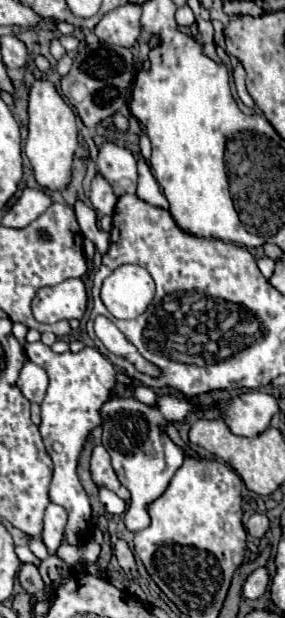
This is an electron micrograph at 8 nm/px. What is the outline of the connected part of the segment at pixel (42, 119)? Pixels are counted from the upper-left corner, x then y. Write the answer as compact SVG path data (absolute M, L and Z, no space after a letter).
M35 80L29 90L29 138L25 154L35 170L35 178L49 190L63 190L71 178L71 162L77 150L77 116L63 100L51 80Z

